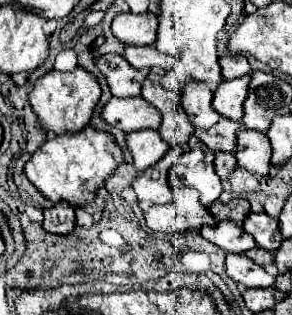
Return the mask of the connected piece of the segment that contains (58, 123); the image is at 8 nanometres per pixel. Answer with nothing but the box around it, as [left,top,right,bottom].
[30,66,100,134]

